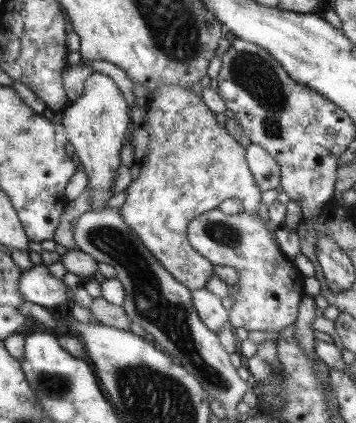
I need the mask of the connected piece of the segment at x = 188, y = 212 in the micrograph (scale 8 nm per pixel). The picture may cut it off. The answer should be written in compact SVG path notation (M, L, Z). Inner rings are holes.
M168 84L158 88L150 97L147 105L147 119L140 125L133 124L132 147L134 163L140 167L137 180L131 180L124 191L125 203L119 209L125 222L139 235L147 250L159 264L170 272L177 282L184 284L190 291L206 288L214 274L214 266L190 245L187 238L187 223L202 212L217 209L221 202L237 198L243 203L247 214L254 214L261 204L262 193L257 187L246 160L246 148L226 129L225 124L216 120L216 115L192 90Z

